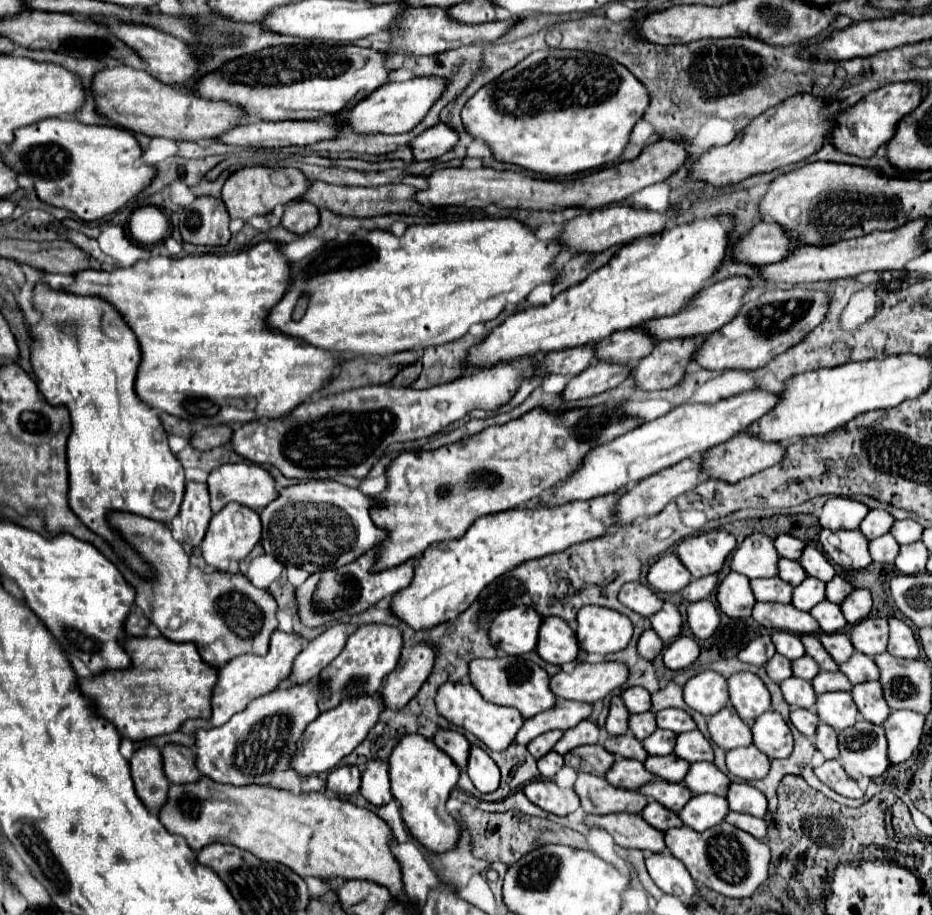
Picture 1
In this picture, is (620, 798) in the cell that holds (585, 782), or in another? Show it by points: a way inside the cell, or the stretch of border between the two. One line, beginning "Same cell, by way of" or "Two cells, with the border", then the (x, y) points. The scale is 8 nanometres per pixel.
Same cell, by way of (592, 787), (597, 796)

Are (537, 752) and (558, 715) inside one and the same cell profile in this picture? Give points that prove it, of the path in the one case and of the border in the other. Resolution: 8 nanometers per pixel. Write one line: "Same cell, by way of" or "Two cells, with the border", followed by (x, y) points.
Two cells, with the border (527, 746), (530, 741), (533, 741), (538, 735), (542, 735), (542, 733), (547, 733), (551, 730), (563, 732)

